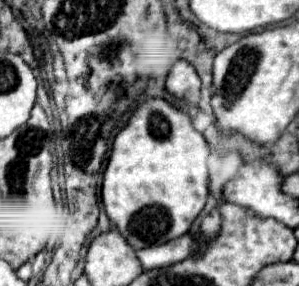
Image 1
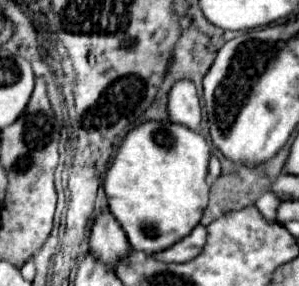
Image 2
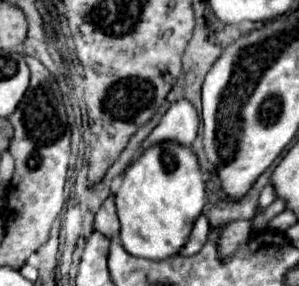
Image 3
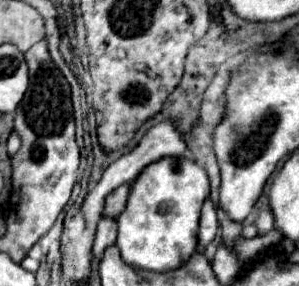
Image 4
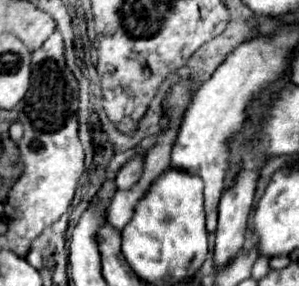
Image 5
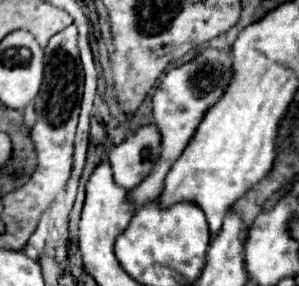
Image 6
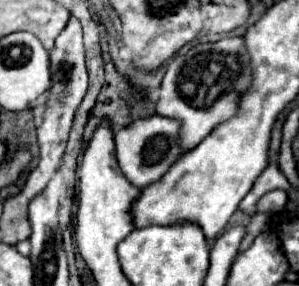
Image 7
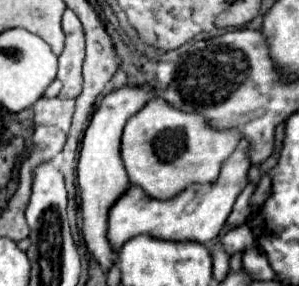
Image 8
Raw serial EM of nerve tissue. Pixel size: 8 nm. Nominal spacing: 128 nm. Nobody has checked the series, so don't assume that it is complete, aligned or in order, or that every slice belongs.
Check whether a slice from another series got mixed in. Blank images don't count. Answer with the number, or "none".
none

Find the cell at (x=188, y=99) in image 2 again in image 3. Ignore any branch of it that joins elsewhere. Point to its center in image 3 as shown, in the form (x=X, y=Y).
(x=180, y=122)

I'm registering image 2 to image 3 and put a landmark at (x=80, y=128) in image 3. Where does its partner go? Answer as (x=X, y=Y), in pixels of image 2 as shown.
(x=79, y=127)

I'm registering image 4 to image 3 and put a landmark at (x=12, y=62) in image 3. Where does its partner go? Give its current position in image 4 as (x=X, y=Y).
(x=13, y=64)

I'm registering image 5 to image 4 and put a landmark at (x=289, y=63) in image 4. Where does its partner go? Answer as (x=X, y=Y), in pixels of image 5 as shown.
(x=289, y=65)

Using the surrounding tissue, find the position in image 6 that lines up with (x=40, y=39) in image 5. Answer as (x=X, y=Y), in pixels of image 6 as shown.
(x=43, y=37)

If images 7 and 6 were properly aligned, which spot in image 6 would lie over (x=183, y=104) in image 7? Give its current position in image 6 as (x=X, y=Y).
(x=184, y=103)

